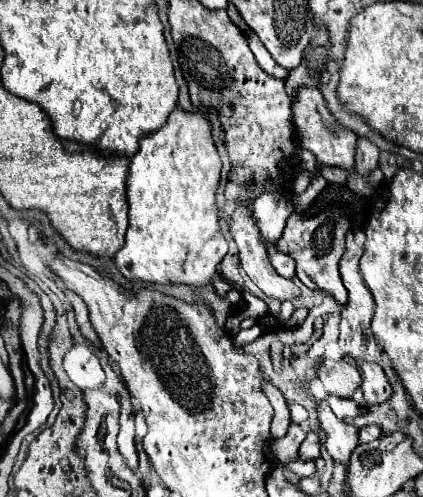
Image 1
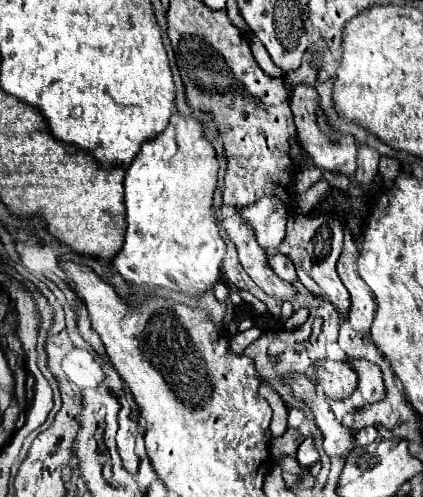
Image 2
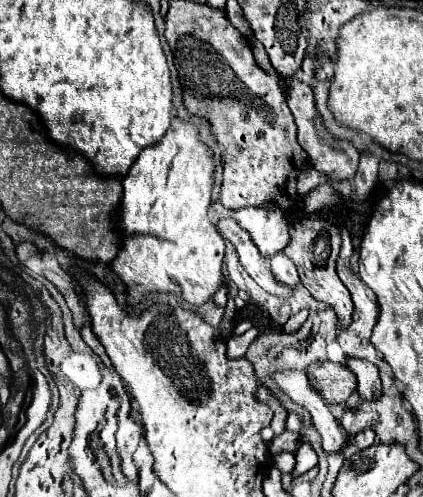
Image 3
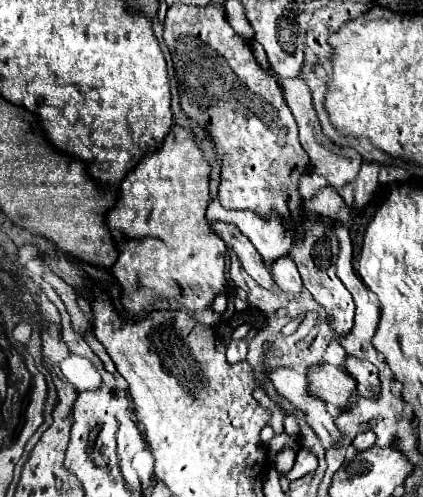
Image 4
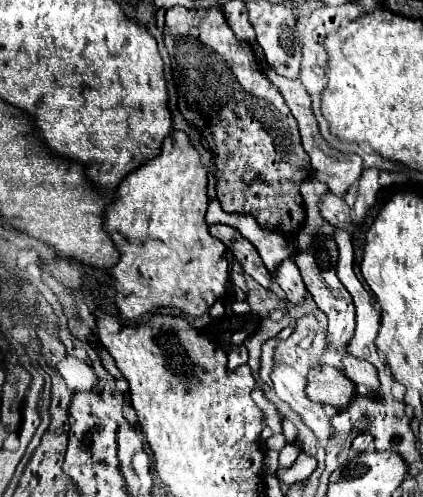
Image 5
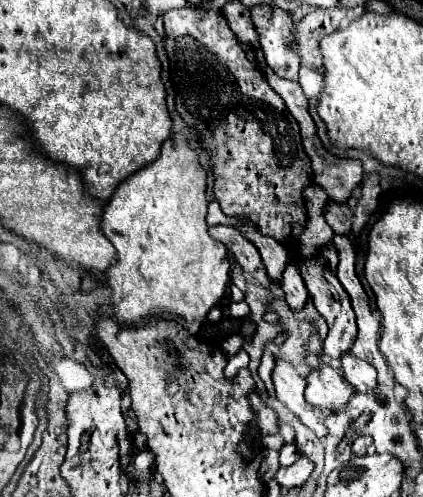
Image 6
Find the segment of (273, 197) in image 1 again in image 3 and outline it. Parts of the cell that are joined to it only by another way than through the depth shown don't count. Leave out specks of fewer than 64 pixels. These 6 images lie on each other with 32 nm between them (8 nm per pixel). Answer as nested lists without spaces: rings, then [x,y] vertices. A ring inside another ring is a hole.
[[[220,202],[212,204],[210,212],[216,218],[234,218],[242,228],[246,228],[264,256],[274,256],[284,250],[288,244],[288,220],[276,204],[268,208],[244,208],[244,210],[226,210]]]

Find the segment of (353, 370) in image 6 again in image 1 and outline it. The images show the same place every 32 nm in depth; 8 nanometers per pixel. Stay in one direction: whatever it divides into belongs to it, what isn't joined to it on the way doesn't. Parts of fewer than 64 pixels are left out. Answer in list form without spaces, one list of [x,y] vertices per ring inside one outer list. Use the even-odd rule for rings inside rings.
[[[358,362],[360,374],[362,374],[362,392],[368,404],[380,404],[386,402],[392,394],[392,386],[388,384],[388,378],[384,374],[384,370],[380,368],[380,364],[376,362]]]

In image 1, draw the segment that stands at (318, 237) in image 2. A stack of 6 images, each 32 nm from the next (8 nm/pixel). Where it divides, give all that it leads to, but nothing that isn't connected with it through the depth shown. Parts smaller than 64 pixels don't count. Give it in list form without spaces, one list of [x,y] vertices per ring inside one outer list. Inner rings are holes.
[[[334,204],[332,208],[326,208],[314,218],[298,218],[298,214],[292,214],[288,218],[288,224],[284,228],[284,236],[276,242],[278,252],[288,252],[296,260],[296,274],[308,288],[318,288],[322,292],[328,292],[338,304],[346,304],[348,294],[340,280],[338,262],[344,254],[346,244],[346,232],[352,228],[350,210],[346,204]]]

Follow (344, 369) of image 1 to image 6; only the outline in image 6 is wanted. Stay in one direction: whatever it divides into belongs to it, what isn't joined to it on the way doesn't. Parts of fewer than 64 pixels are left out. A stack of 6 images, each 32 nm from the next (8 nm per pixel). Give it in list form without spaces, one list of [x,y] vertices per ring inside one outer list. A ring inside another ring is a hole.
[[[318,366],[308,374],[306,400],[320,408],[330,408],[332,412],[346,406],[350,396],[354,394],[352,384],[340,376],[340,370],[330,366]]]

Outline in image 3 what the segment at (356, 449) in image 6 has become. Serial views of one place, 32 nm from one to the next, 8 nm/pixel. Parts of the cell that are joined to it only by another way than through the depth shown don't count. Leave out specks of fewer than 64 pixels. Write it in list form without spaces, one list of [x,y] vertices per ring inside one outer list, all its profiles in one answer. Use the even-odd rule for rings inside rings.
[[[366,428],[364,432],[358,432],[358,434],[352,438],[352,442],[354,442],[358,448],[368,448],[374,440],[376,440],[376,432],[374,432],[372,428]]]

